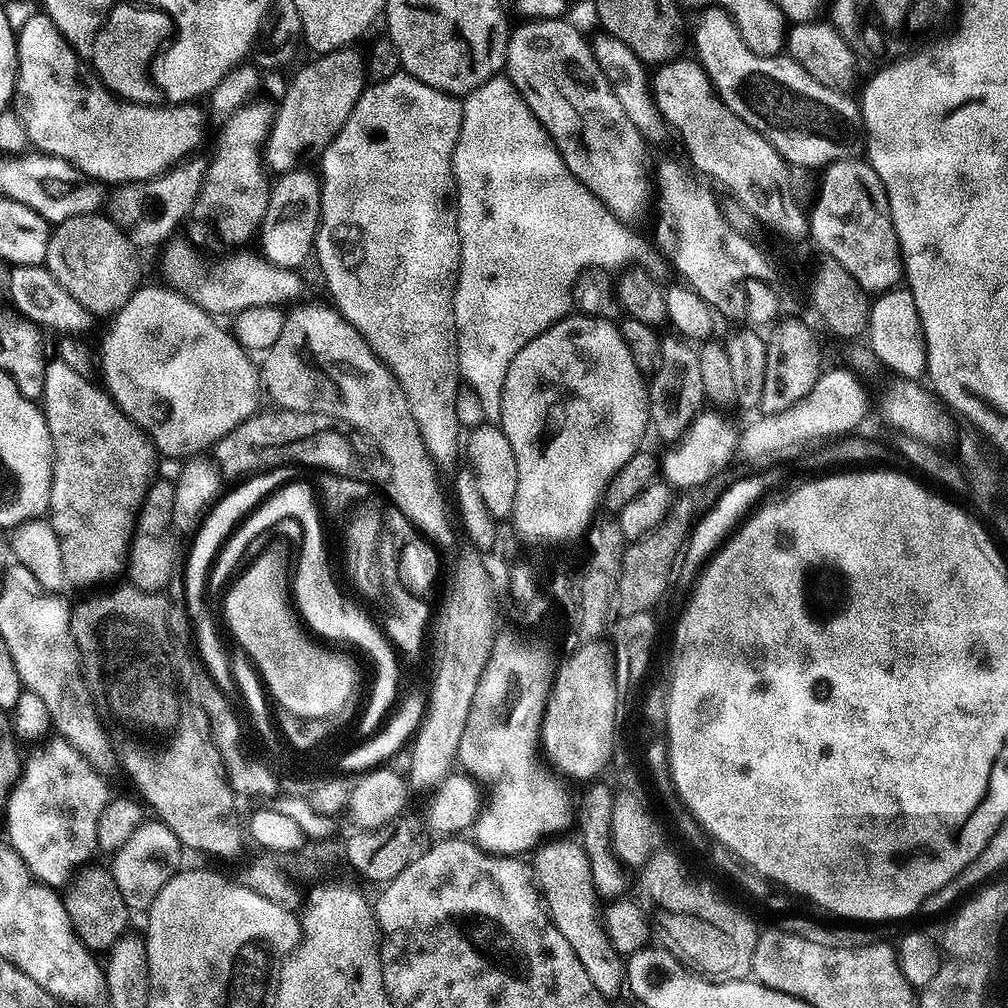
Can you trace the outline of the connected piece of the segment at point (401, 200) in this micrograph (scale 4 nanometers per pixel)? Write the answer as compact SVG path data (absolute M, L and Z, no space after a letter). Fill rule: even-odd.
M397 74L385 80L377 80L365 87L350 118L346 118L340 133L324 149L322 159L319 161L319 163L321 162L320 168L318 167L319 173L322 175L320 184L322 206L320 207L320 229L316 235L314 260L320 263L324 284L328 287L329 294L332 295L331 303L359 330L364 341L372 347L373 354L388 367L400 384L401 390L406 394L410 414L424 439L426 450L441 469L448 468L455 462L456 447L459 444L461 447L462 444L462 425L456 413L456 401L458 393L461 391L461 389L459 390L460 384L462 388L462 377L456 343L456 319L452 309L452 297L456 294L456 282L460 271L460 235L456 229L456 209L454 207L456 179L452 176L452 155L460 137L463 117L464 110L457 97L440 92L437 88L426 86L418 78L407 74Z

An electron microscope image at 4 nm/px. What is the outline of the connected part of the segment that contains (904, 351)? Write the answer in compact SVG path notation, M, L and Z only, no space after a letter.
M907 286L890 288L879 293L868 309L866 343L873 348L883 367L897 377L919 381L928 371L928 351L924 341L922 322L914 306L914 294Z

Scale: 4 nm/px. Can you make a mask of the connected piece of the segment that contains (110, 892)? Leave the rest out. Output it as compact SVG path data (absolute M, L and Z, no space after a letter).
M81 867L73 875L62 899L78 939L91 953L104 954L114 946L114 942L118 942L121 936L129 931L130 910L126 902L122 902L122 893L119 892L118 882L114 882L111 871L107 867L92 867Z

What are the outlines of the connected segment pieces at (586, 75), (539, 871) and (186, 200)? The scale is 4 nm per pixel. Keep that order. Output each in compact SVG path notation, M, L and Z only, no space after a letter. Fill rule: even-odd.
M561 18L559 20L530 20L521 23L521 28L513 27L508 37L508 54L506 57L506 75L512 81L512 85L518 90L518 94L526 102L526 106L534 114L534 118L538 118L538 122L548 132L548 137L552 140L553 146L558 150L558 154L562 158L562 162L566 162L566 166L570 170L570 174L574 178L578 178L578 182L582 186L586 186L588 190L596 195L597 201L617 221L633 222L648 208L648 199L653 199L654 184L650 179L650 168L644 165L644 148L646 149L646 142L642 138L642 134L638 134L638 130L634 130L634 122L630 122L630 118L626 118L626 113L622 111L622 106L618 103L618 98L614 98L614 94L610 90L610 86L606 82L604 75L600 72L600 67L597 66L596 60L592 57L591 49L580 37L580 32L572 24L567 24L567 19Z
M568 838L549 839L535 849L534 871L538 887L554 926L558 926L562 938L570 942L574 954L582 962L596 989L611 994L619 990L620 984L622 988L622 960L612 947L612 940L603 926L602 912L592 912L592 907L598 903L598 897L588 896L588 888L596 886L592 881L590 864L584 864L588 857L584 845L576 838L564 839ZM572 888L584 888L584 892L576 892L576 896L572 896Z
M189 158L179 166L165 172L164 175L156 176L153 180L132 180L129 184L121 184L111 189L110 195L106 200L106 215L121 230L134 237L137 249L152 248L155 244L157 246L163 245L173 235L171 232L187 218L188 211L191 213L195 209L196 199L200 197L200 187L204 181L206 167L203 159L201 161L196 159Z

